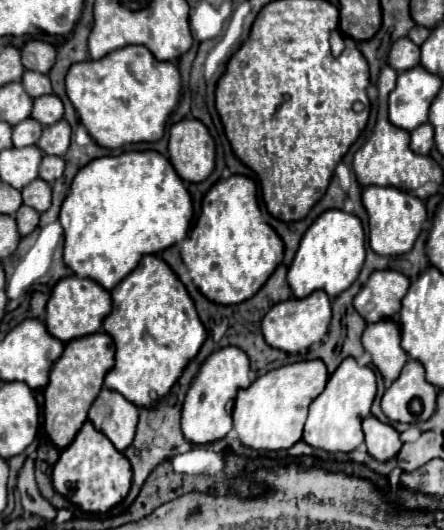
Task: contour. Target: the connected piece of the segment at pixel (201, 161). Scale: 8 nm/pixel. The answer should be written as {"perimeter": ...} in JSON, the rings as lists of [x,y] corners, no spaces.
{"perimeter":[[[182,119],[170,127],[170,163],[188,183],[204,181],[214,169],[214,141],[198,119]]]}

